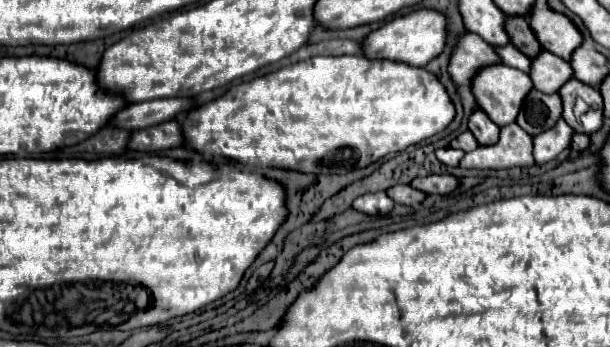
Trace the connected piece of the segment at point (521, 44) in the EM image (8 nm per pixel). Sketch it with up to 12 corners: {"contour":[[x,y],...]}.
{"contour":[[522,16],[506,20],[512,44],[528,58],[536,58],[542,46]]}

